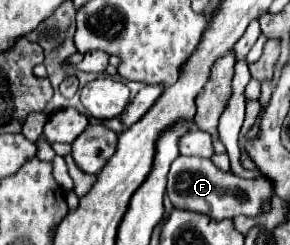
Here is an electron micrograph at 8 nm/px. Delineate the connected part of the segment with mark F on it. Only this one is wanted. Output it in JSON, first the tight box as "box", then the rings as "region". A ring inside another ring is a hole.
{"box":[166,156,274,220],"region":[[[178,156],[168,172],[166,194],[170,196],[174,208],[202,212],[212,216],[214,220],[224,220],[224,218],[236,218],[240,214],[258,216],[262,212],[264,202],[268,202],[274,196],[274,184],[260,174],[248,180],[230,172],[222,172],[208,158]]]}

